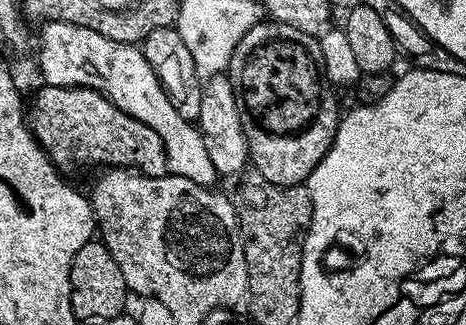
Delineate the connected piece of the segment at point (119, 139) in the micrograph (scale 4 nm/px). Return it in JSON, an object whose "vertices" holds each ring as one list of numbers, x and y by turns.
{"vertices":[[48,84,40,89,40,92,29,100,29,127,36,143,60,169,68,170,67,168,74,166,76,160,79,164,103,164,102,166,138,170,145,176,168,175,165,146,157,130,149,130,145,122,137,122,137,118,125,114,92,88,58,88]]}

